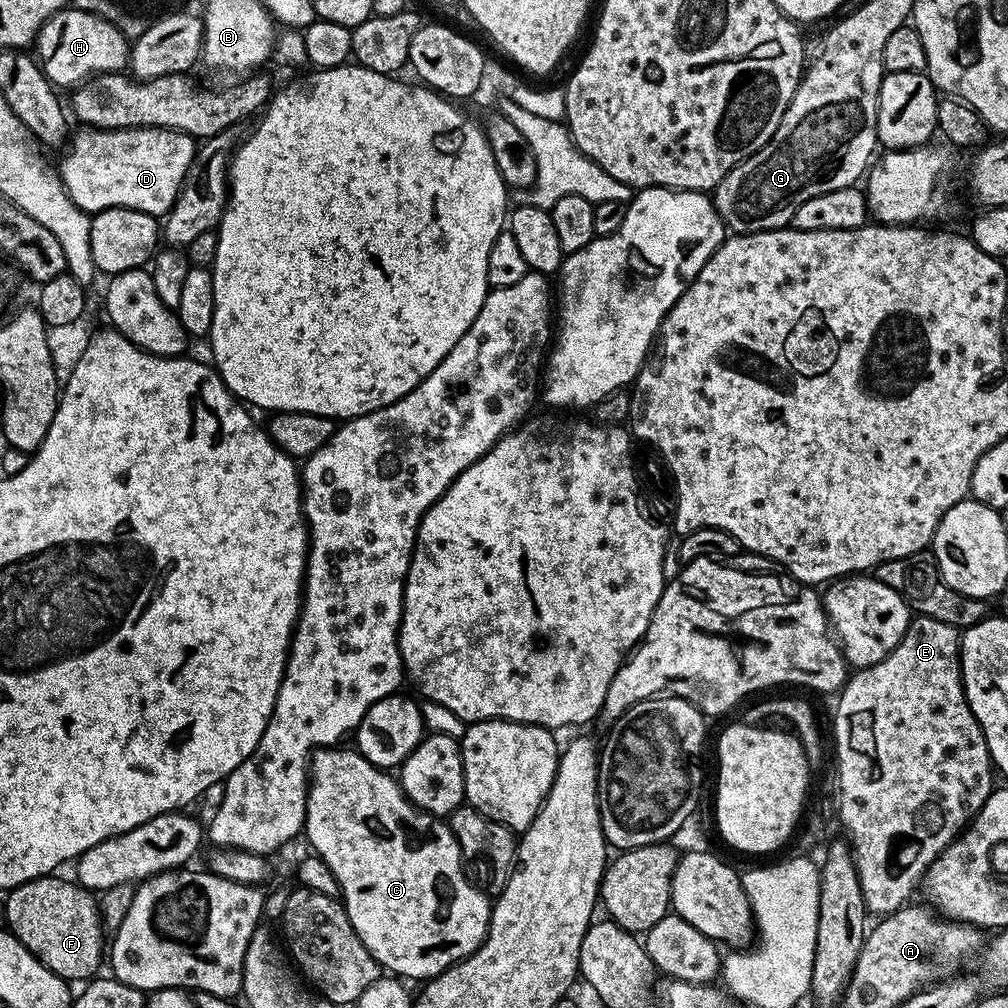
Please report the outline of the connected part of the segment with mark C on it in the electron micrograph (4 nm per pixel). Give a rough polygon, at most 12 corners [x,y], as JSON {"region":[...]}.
{"region":[[313,749],[303,835],[381,969],[478,951],[489,897],[443,819]]}

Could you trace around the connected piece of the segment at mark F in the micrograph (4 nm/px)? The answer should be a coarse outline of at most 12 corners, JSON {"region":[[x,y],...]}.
{"region":[[40,876],[11,889],[5,925],[54,974],[97,975],[97,897]]}

